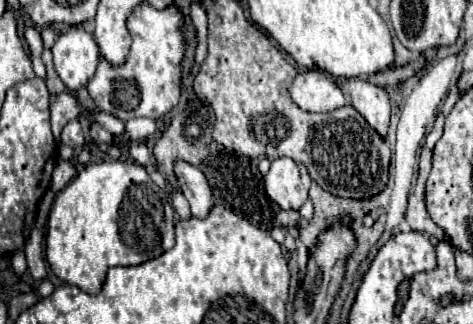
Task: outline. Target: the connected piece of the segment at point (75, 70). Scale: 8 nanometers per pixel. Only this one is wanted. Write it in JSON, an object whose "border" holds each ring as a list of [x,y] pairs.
{"border":[[[70,26],[58,36],[52,46],[52,54],[54,68],[68,92],[84,88],[92,80],[100,62],[98,46],[92,34],[78,26]]]}

